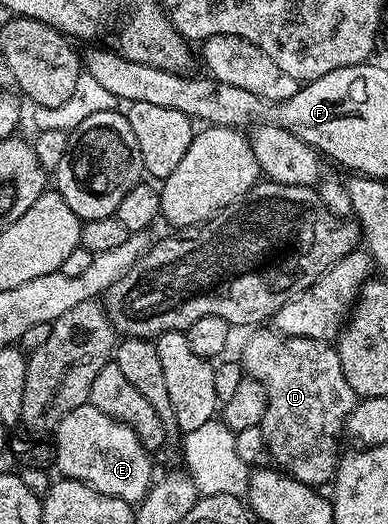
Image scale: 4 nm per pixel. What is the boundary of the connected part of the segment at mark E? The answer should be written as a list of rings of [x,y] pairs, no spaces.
[[[90,402],[70,409],[66,417],[54,429],[56,448],[55,470],[65,479],[77,479],[90,483],[107,495],[118,497],[133,505],[139,504],[154,482],[152,475],[153,456],[142,445],[142,441],[122,421],[106,417],[106,413],[94,409]]]

